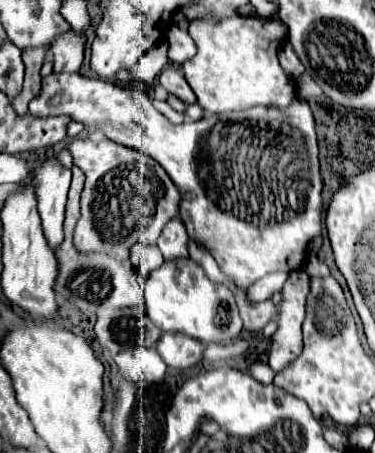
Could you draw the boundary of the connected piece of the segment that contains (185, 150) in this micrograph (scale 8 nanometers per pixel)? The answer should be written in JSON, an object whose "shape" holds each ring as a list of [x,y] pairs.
{"shape":[[[52,73],[46,79],[42,79],[42,91],[38,97],[34,97],[30,101],[30,115],[36,117],[46,117],[46,115],[68,115],[74,121],[84,123],[86,127],[94,127],[104,131],[104,135],[108,139],[112,139],[114,143],[120,143],[124,147],[130,149],[140,149],[144,155],[148,153],[148,157],[152,157],[154,161],[158,161],[164,171],[170,175],[170,179],[176,183],[178,191],[180,191],[180,217],[188,229],[190,239],[198,241],[200,245],[204,245],[204,249],[208,249],[208,253],[216,259],[220,271],[236,285],[236,287],[248,287],[254,281],[262,279],[268,273],[292,273],[302,269],[302,261],[306,257],[306,249],[308,243],[318,237],[322,233],[322,209],[324,209],[324,201],[322,201],[322,177],[320,177],[320,165],[318,165],[318,141],[316,141],[316,129],[314,129],[314,117],[310,111],[310,105],[306,101],[296,99],[288,109],[276,109],[276,107],[252,107],[246,109],[242,113],[218,113],[218,115],[204,115],[200,121],[194,123],[180,123],[174,125],[170,123],[160,111],[154,109],[150,97],[138,89],[122,89],[118,85],[112,85],[108,81],[102,79],[90,79],[90,77],[82,77],[78,73]]]}

